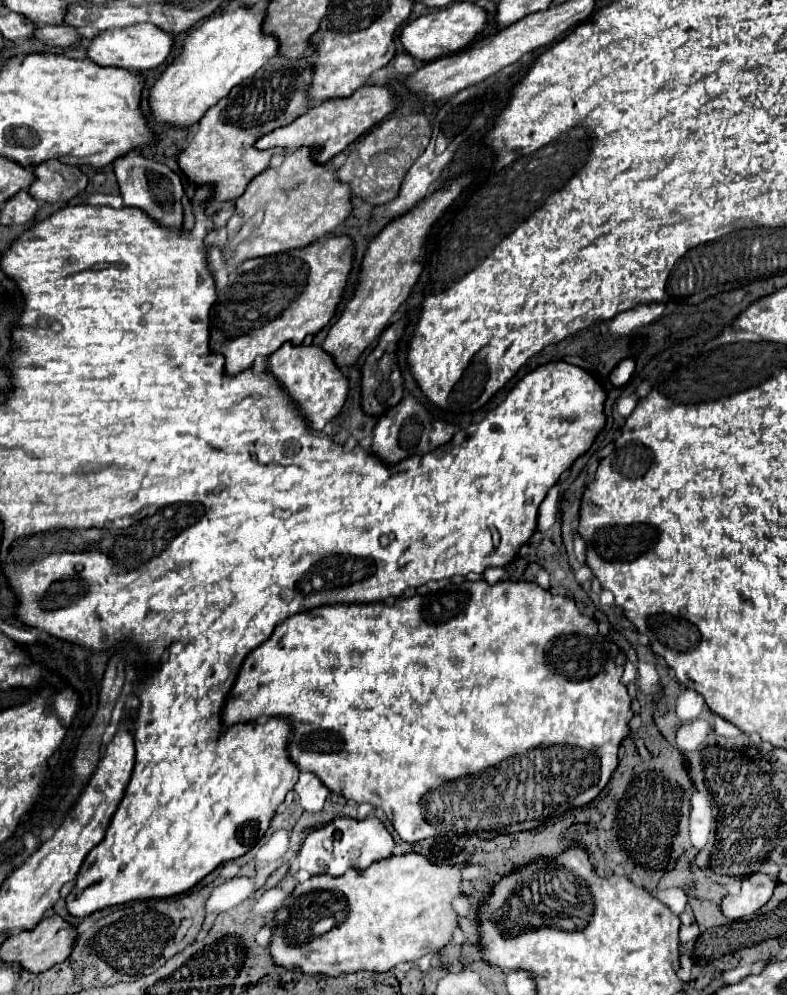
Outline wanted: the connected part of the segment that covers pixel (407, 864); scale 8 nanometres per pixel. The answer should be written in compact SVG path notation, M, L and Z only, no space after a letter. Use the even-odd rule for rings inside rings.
M407 853L407 855L393 855L393 857L387 857L387 859L381 859L381 861L375 861L371 863L367 869L363 871L347 871L345 875L341 877L331 877L331 875L313 875L309 877L305 883L297 885L295 891L291 895L285 897L283 901L283 907L279 911L275 911L273 919L277 921L277 929L273 929L273 935L271 935L271 943L269 943L269 951L271 951L271 959L275 965L279 967L285 967L289 971L301 971L303 975L327 975L327 977L337 977L341 973L357 973L357 971L375 971L375 973L381 973L381 971L389 971L393 969L395 965L399 963L405 963L405 961L417 961L419 957L427 955L427 953L437 953L439 949L443 949L453 937L451 933L457 929L457 919L459 915L451 909L451 901L455 897L461 895L461 867L451 867L451 865L433 865L429 863L425 857L421 855L415 855L415 853Z

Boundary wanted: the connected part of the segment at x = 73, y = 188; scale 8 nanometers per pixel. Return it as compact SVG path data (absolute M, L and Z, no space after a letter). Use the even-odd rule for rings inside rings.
M49 159L45 163L39 163L39 167L33 169L33 173L35 173L35 179L29 187L29 193L33 195L33 199L37 199L41 203L67 203L69 199L73 199L75 195L79 195L87 187L85 173L81 173L77 167L65 165L57 159Z

